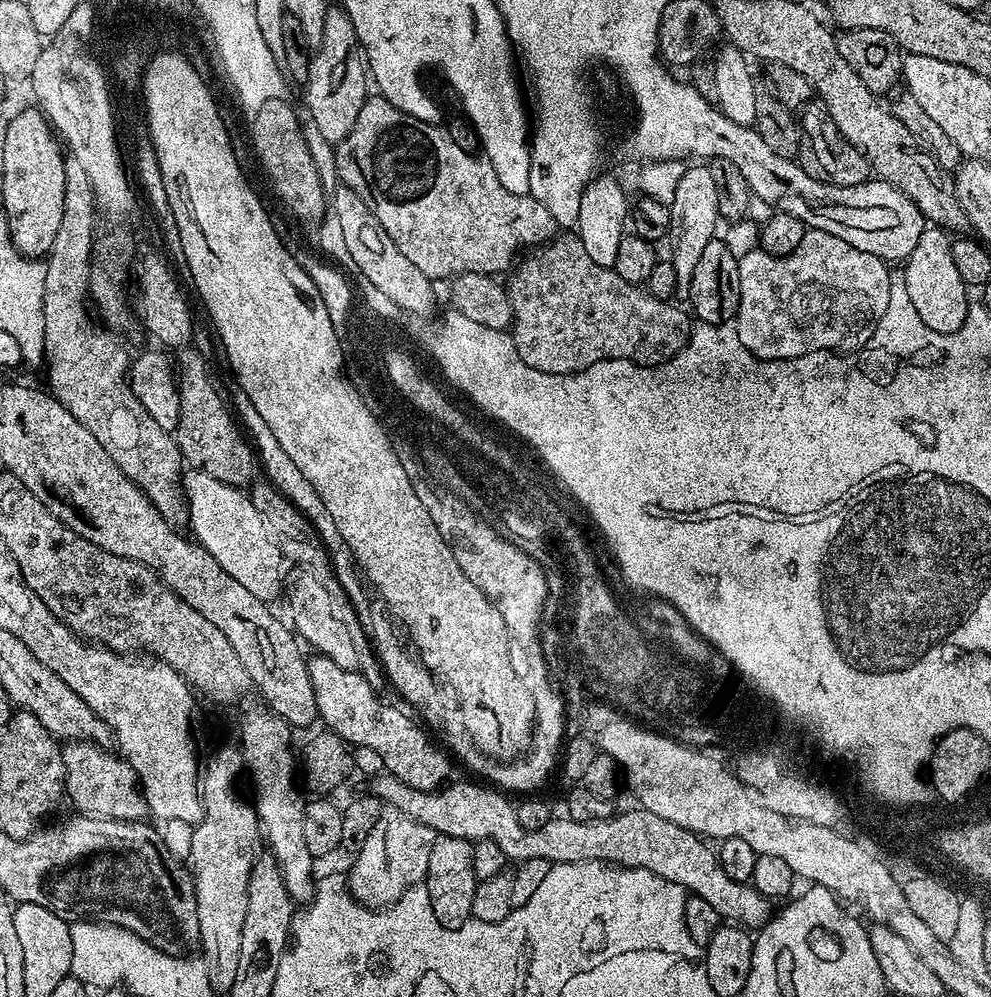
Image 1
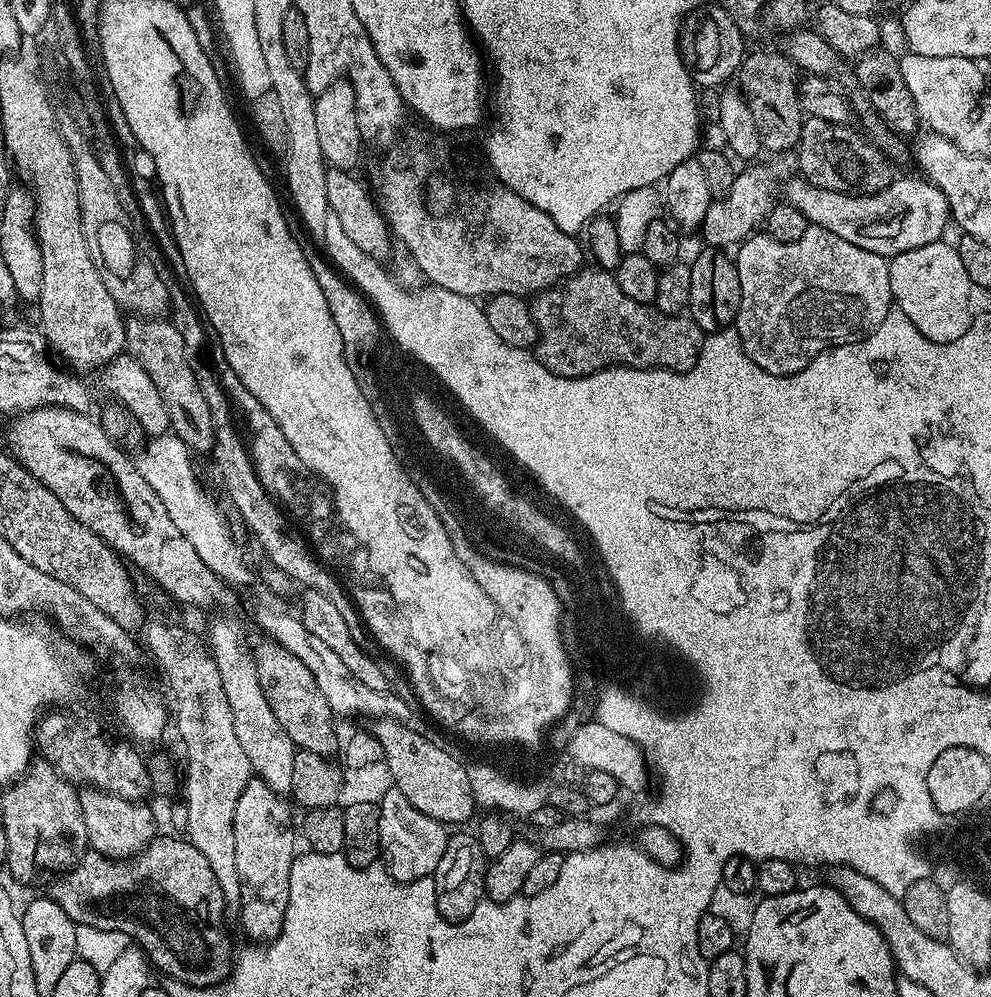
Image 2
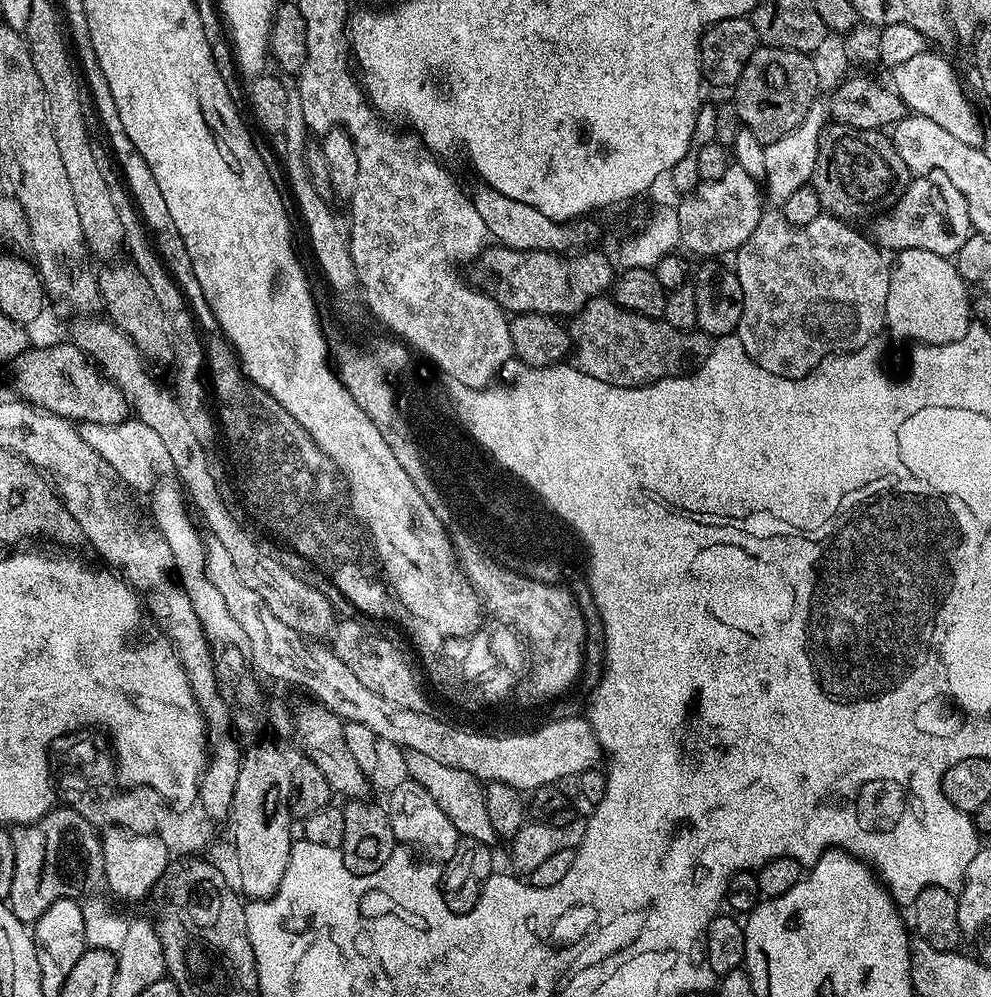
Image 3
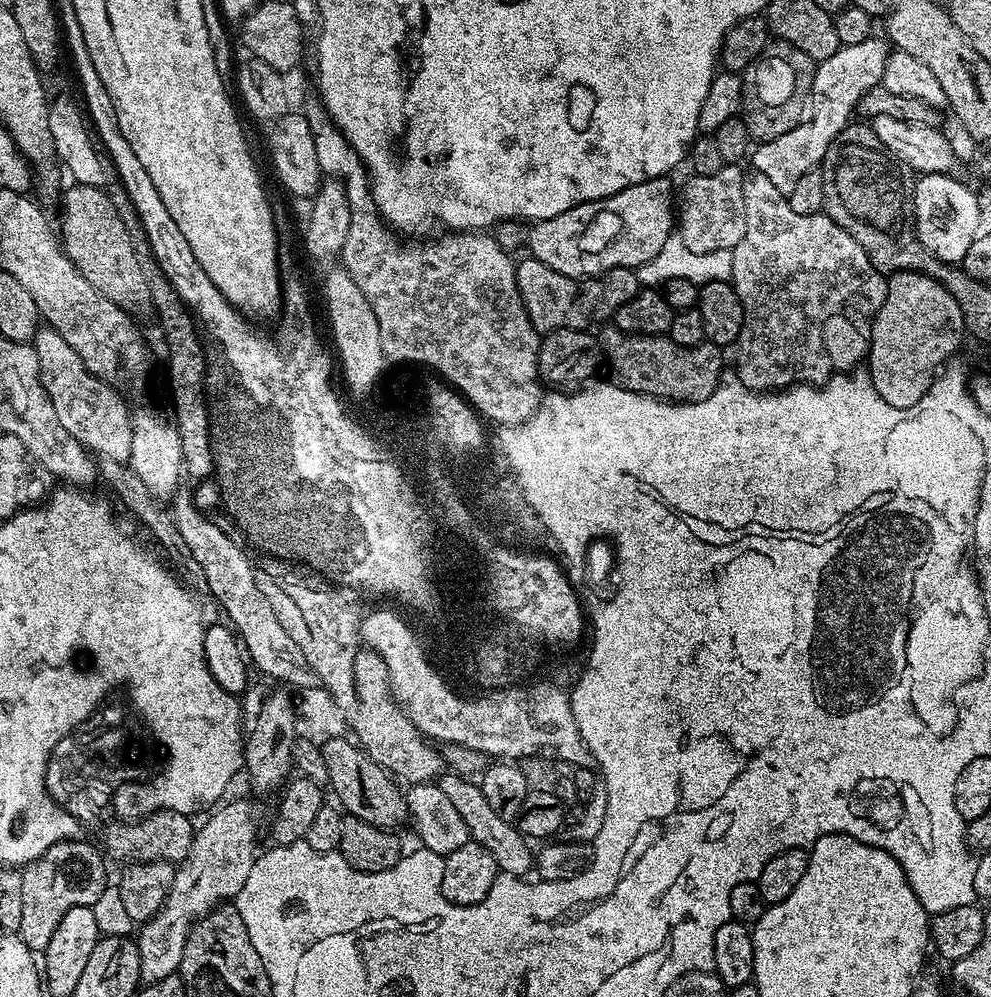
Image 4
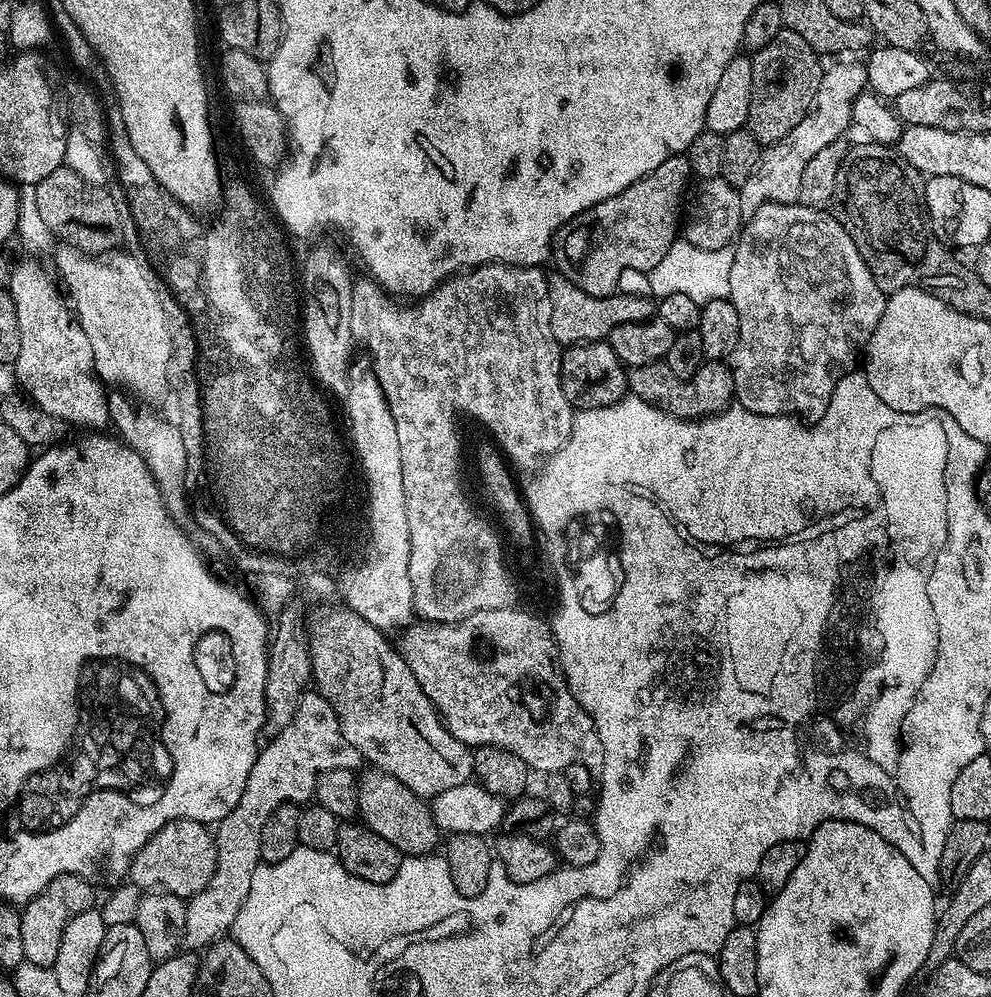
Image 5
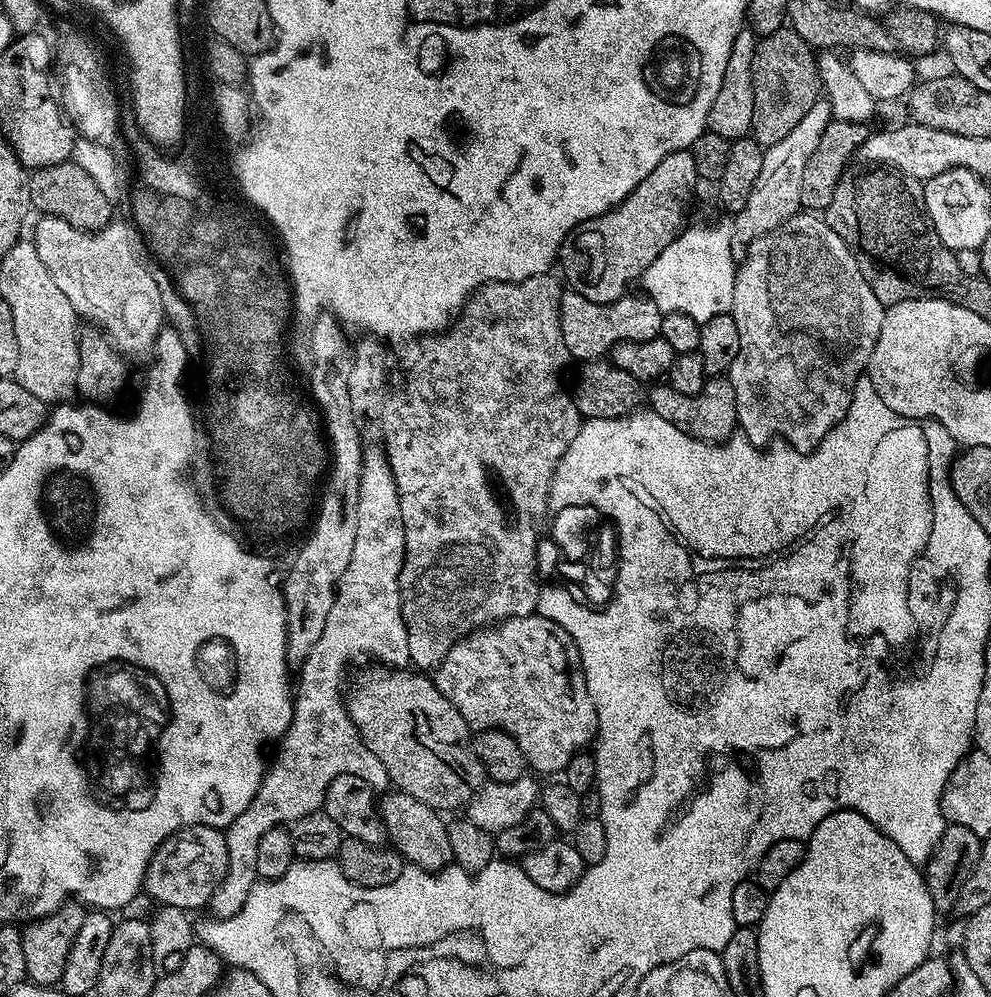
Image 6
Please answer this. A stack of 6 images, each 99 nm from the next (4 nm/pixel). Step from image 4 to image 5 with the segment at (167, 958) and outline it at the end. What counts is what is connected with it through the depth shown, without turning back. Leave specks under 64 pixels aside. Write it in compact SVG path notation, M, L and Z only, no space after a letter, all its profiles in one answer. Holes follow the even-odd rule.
M319 690L305 692L290 726L257 751L250 778L246 778L242 798L238 798L234 810L215 825L216 873L197 896L187 901L188 921L182 941L185 949L207 948L221 939L231 929L234 918L238 918L238 910L242 910L242 902L246 902L246 894L250 894L250 878L254 878L254 870L262 862L260 839L266 818L283 804L307 805L315 797L318 778L326 770L356 770L361 767L359 764L362 764L361 754L346 742L330 702Z

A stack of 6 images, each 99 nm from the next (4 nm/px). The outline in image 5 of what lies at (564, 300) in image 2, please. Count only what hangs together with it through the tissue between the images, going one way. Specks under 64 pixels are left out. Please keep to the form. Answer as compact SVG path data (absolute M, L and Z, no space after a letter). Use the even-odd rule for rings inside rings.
M663 362L638 366L628 372L628 387L637 400L653 404L669 416L680 420L703 420L706 416L715 416L733 403L736 395L732 369L724 362L706 362L696 371L691 380L683 380Z

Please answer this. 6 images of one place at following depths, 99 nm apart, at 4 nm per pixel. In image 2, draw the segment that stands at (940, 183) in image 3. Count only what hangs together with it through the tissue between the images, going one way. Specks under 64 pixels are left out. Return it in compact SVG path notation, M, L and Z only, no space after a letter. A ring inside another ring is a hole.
M795 178L788 184L787 203L798 206L802 214L806 214L809 225L817 229L825 228L838 238L846 238L846 242L854 242L854 246L862 246L862 250L870 250L874 254L885 258L891 258L902 254L906 250L918 250L918 246L926 246L930 242L941 239L950 228L950 213L946 194L938 190L935 184L927 178L920 180L900 180L893 179L886 190L875 192L872 196L851 196L849 192L835 192L834 190L822 190L818 186L808 183L803 178Z

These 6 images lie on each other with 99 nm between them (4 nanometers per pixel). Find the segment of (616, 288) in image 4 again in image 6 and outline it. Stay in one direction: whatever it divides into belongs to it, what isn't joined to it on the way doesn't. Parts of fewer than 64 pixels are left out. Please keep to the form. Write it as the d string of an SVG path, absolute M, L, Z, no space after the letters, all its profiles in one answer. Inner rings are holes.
M575 290L561 291L558 301L562 342L566 342L569 357L576 362L587 362L607 357L612 347L623 340L652 340L660 335L660 323L664 317L660 307L647 295L626 294L609 304L590 302L588 296Z

